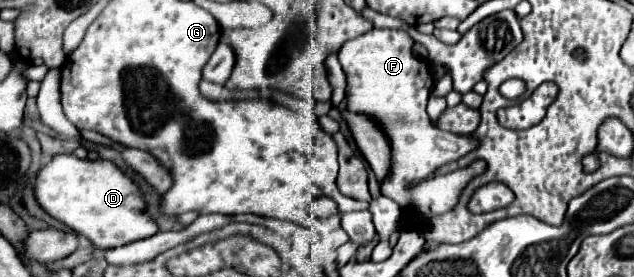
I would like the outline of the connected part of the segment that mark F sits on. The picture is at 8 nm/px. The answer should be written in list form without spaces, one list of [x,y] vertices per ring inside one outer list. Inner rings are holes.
[[[371,30],[367,34],[361,34],[345,42],[345,46],[341,46],[341,50],[337,52],[337,58],[347,76],[347,108],[351,112],[369,116],[375,124],[379,124],[391,146],[391,172],[379,184],[381,194],[395,200],[401,210],[409,210],[411,216],[423,218],[427,222],[435,218],[429,218],[429,214],[453,210],[459,202],[463,188],[475,176],[483,174],[487,164],[483,160],[477,160],[467,168],[437,178],[428,177],[435,168],[459,160],[471,150],[479,148],[479,140],[475,136],[453,134],[430,122],[426,108],[435,84],[431,60],[427,62],[423,58],[417,58],[411,52],[409,34],[401,30]],[[421,150],[425,150],[425,154],[421,154]],[[413,180],[419,180],[419,183],[407,188],[407,184]],[[425,209],[429,214],[425,214]]]

